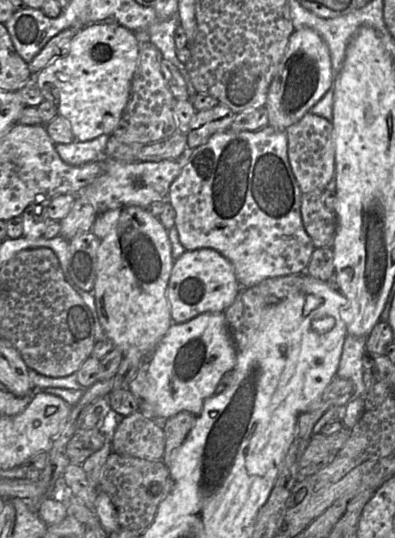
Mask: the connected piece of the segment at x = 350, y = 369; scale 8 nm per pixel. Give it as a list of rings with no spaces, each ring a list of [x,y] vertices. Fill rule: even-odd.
[[[347,334],[336,376],[352,381],[354,397],[364,397],[366,387],[363,382],[366,337]]]

